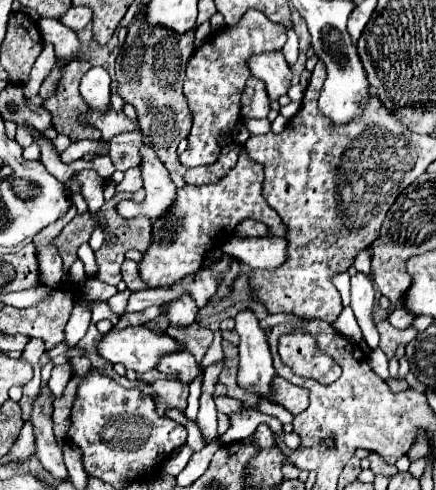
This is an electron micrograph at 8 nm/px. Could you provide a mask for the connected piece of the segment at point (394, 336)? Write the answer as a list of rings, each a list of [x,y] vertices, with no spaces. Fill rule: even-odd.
[[[387,320],[385,322],[379,322],[377,324],[377,330],[379,330],[379,336],[381,336],[381,342],[379,342],[379,348],[383,350],[387,358],[391,358],[395,354],[395,348],[399,344],[409,344],[419,332],[415,328],[407,328],[407,330],[397,330],[393,328]]]

